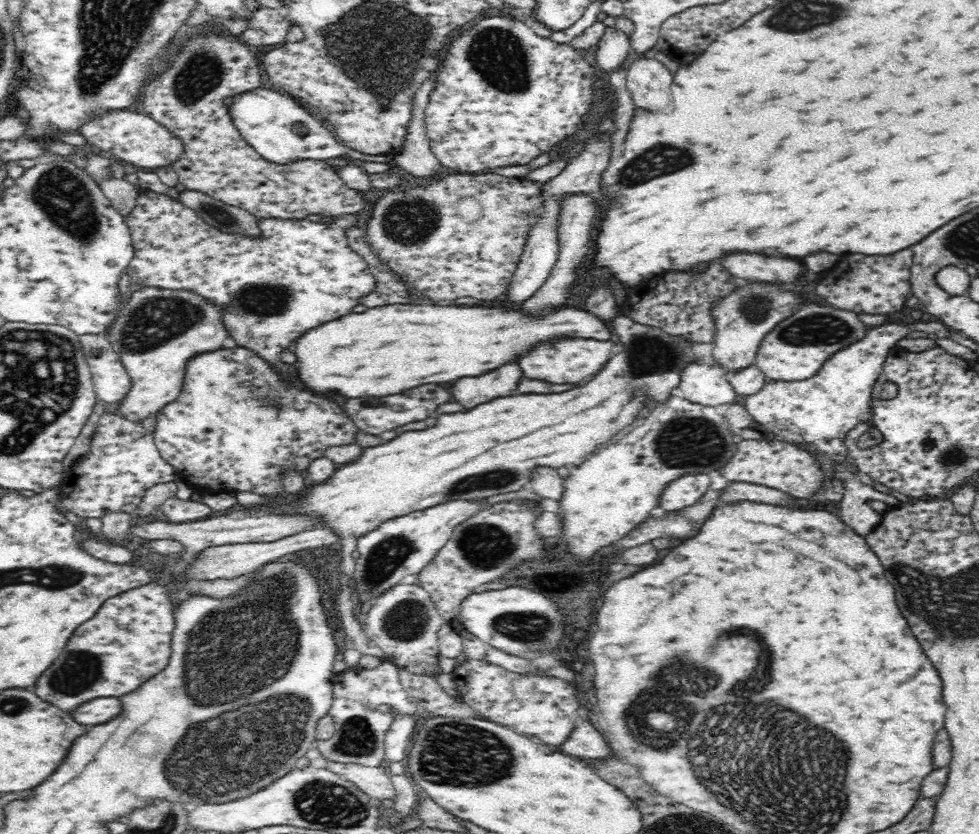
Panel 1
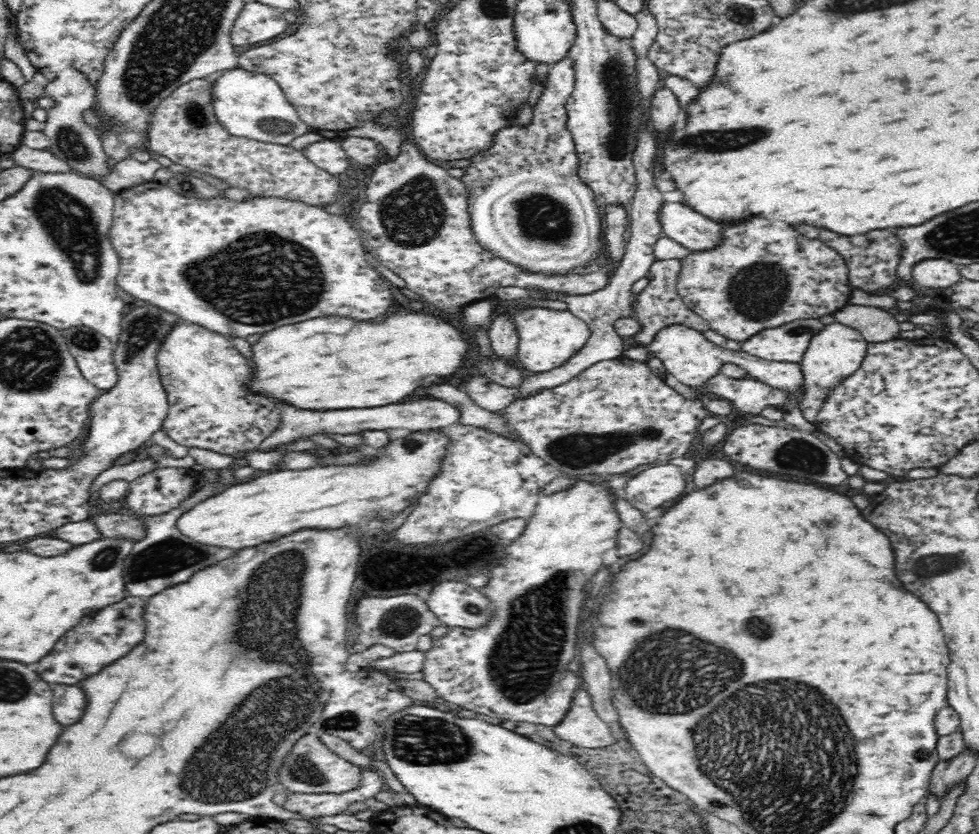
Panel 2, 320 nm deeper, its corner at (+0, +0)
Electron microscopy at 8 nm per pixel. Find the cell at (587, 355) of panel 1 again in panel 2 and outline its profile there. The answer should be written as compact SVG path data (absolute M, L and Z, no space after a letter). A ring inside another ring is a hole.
M518 306L513 309L507 307L504 312L514 316L514 327L519 334L517 350L519 361L523 364L523 368L528 368L535 373L548 372L564 365L591 336L589 326L570 311Z

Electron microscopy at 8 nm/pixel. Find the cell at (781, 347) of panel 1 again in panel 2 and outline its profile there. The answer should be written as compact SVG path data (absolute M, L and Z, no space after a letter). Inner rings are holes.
M802 319L764 329L742 342L741 350L767 361L801 362L811 339L824 326L819 319Z

